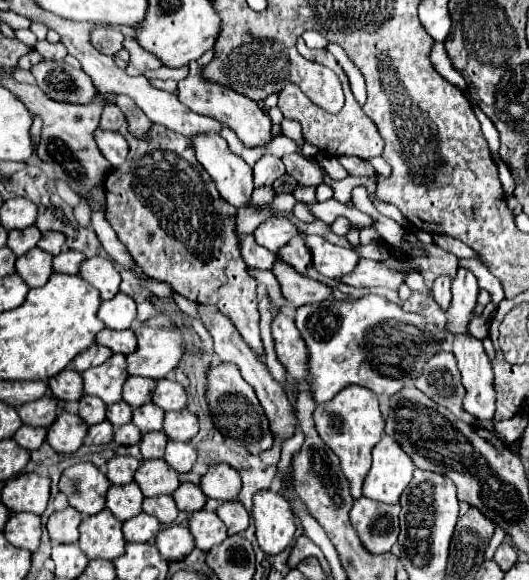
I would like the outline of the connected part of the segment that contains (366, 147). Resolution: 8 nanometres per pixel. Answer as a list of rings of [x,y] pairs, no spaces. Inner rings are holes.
[[[297,39],[297,51],[305,59],[309,59],[309,61],[315,61],[315,63],[321,63],[325,67],[331,67],[341,77],[343,91],[345,91],[345,107],[337,115],[329,115],[327,111],[323,111],[321,107],[317,107],[311,99],[307,99],[307,95],[303,95],[303,91],[297,85],[289,83],[289,85],[283,87],[283,91],[279,93],[279,109],[281,109],[281,113],[285,117],[297,119],[303,125],[303,141],[311,143],[313,147],[317,147],[319,151],[323,151],[327,155],[355,155],[355,157],[365,159],[365,161],[371,159],[371,157],[381,155],[383,147],[385,147],[385,141],[379,135],[377,125],[363,113],[361,105],[355,101],[355,97],[353,97],[353,93],[349,89],[347,75],[339,67],[339,63],[335,61],[335,57],[329,51],[325,51],[325,49],[309,49],[303,39]]]

